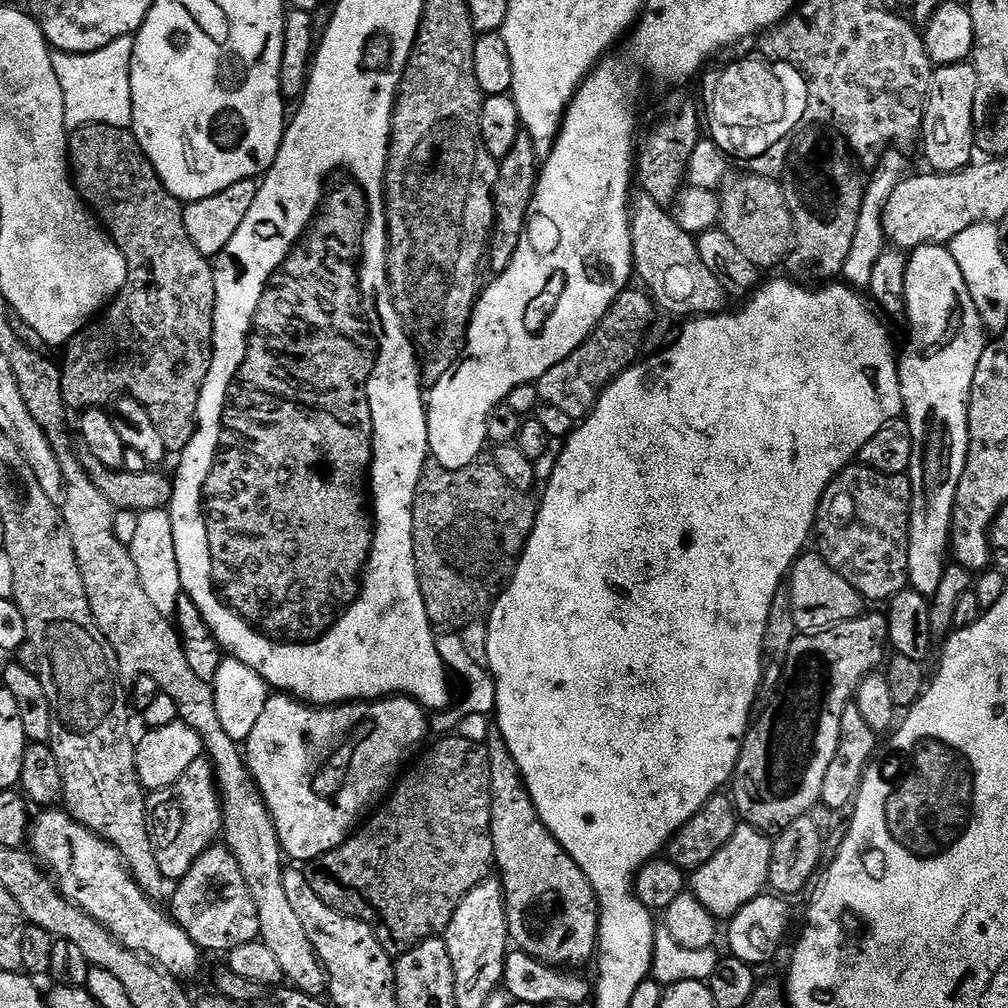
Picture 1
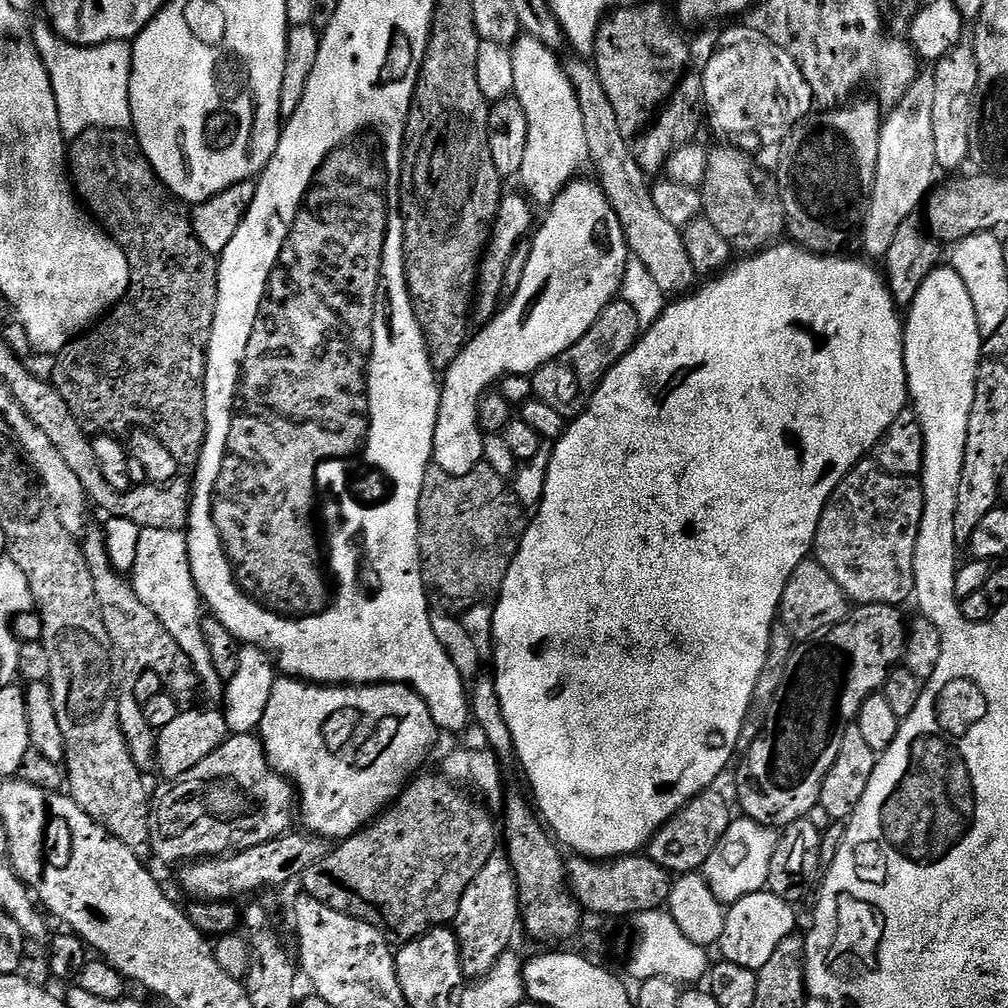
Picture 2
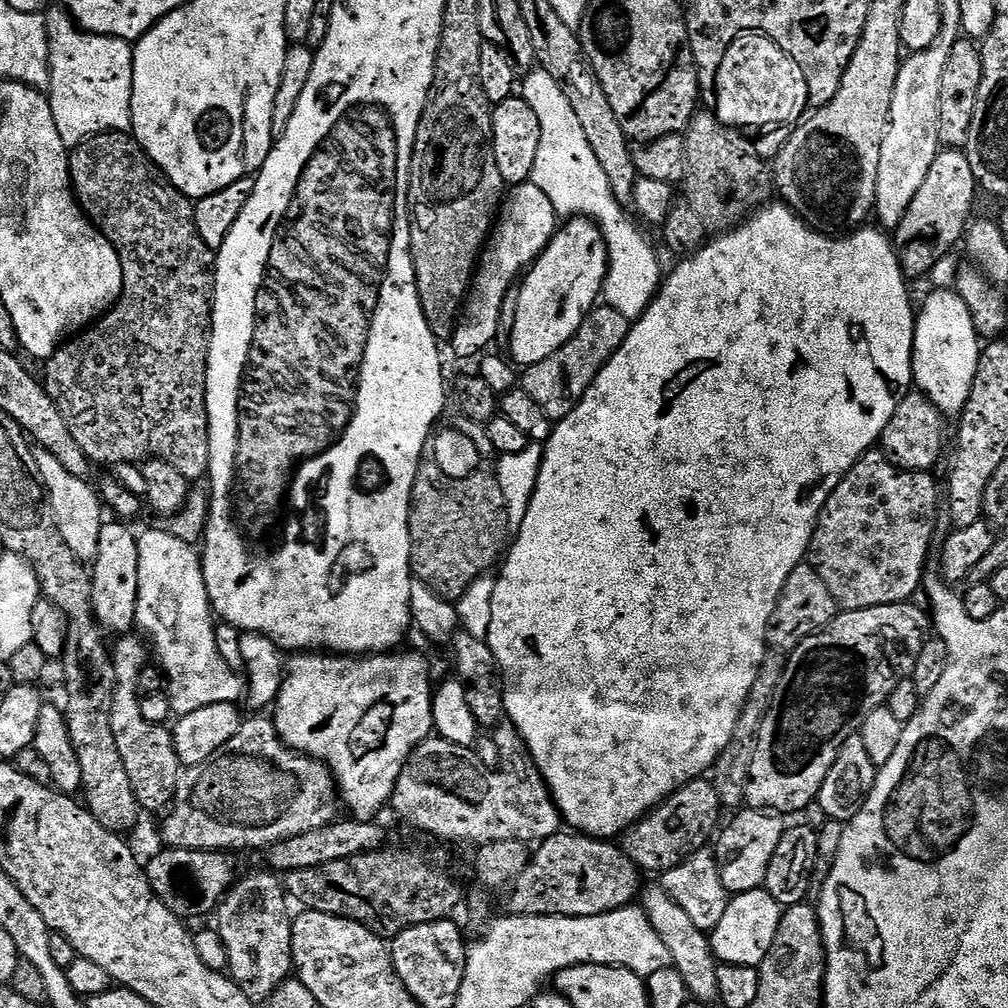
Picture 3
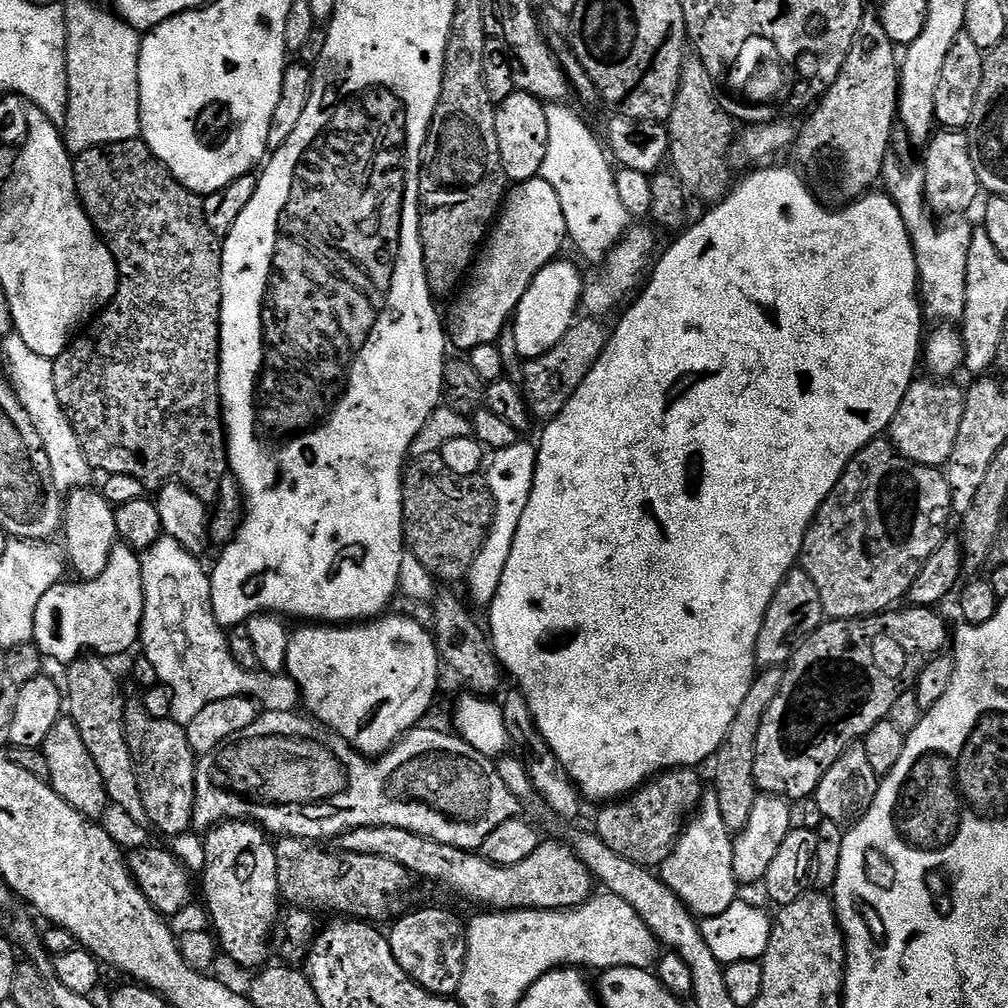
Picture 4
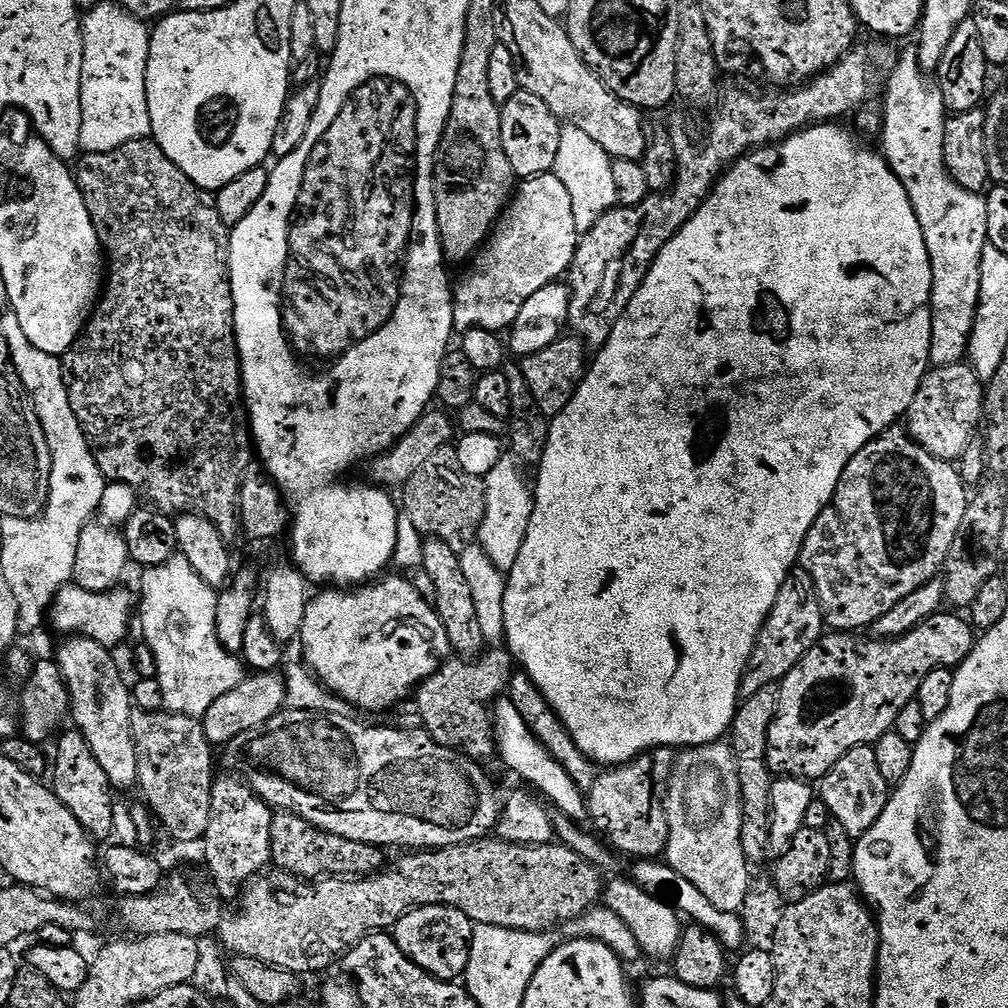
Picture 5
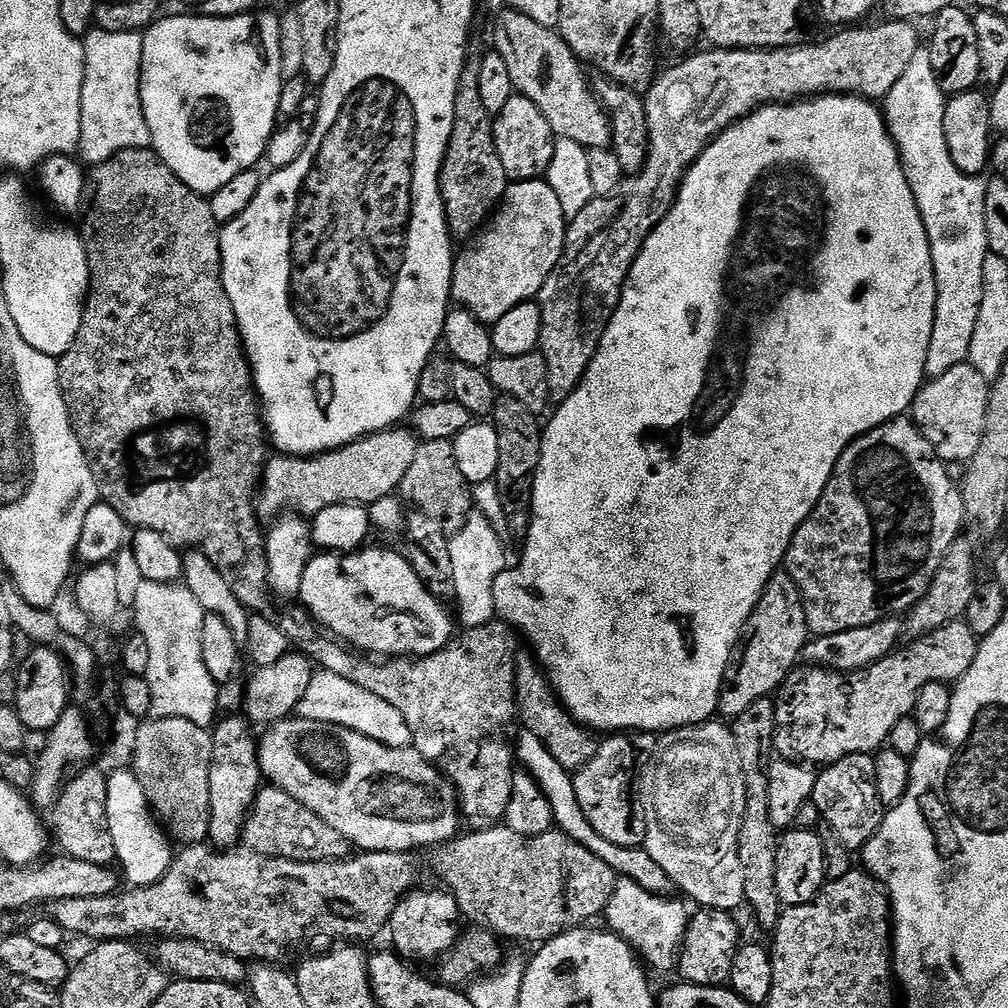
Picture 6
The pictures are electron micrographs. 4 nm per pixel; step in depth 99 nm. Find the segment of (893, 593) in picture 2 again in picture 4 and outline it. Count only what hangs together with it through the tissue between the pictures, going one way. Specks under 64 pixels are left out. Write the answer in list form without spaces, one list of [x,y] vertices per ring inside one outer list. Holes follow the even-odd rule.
[[[887,439],[871,440],[846,466],[846,470],[840,481],[834,486],[834,490],[826,498],[826,502],[822,502],[818,514],[808,528],[804,545],[800,551],[799,567],[803,568],[806,574],[810,574],[814,586],[818,586],[818,594],[822,598],[825,617],[828,620],[861,620],[864,616],[879,616],[882,612],[895,609],[901,603],[899,600],[903,601],[907,597],[914,578],[918,578],[926,558],[930,558],[930,554],[934,554],[934,550],[938,550],[940,543],[945,540],[947,532],[944,531],[948,528],[948,516],[951,517],[952,515],[950,486],[940,468],[927,468],[921,464],[910,462],[905,456],[900,455]]]

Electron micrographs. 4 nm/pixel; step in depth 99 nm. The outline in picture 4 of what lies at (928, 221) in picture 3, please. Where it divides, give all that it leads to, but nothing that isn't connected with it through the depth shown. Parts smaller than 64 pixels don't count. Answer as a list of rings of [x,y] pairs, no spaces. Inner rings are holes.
[[[960,130],[937,131],[923,152],[924,199],[929,209],[940,218],[963,217],[960,215],[982,196],[978,174],[974,174],[974,162],[970,158],[967,135]]]

